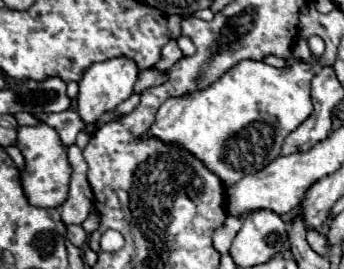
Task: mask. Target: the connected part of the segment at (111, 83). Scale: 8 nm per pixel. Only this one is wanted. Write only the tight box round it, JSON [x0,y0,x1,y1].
[78,57,138,123]

